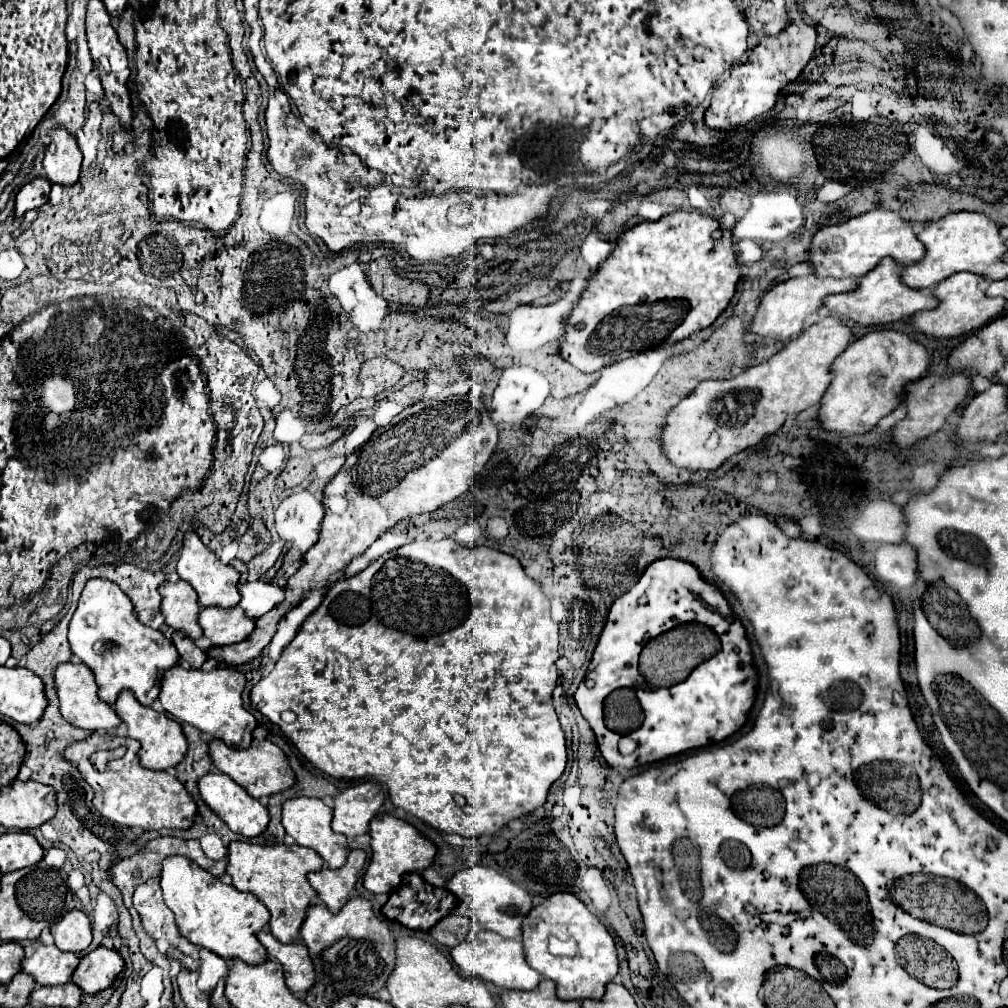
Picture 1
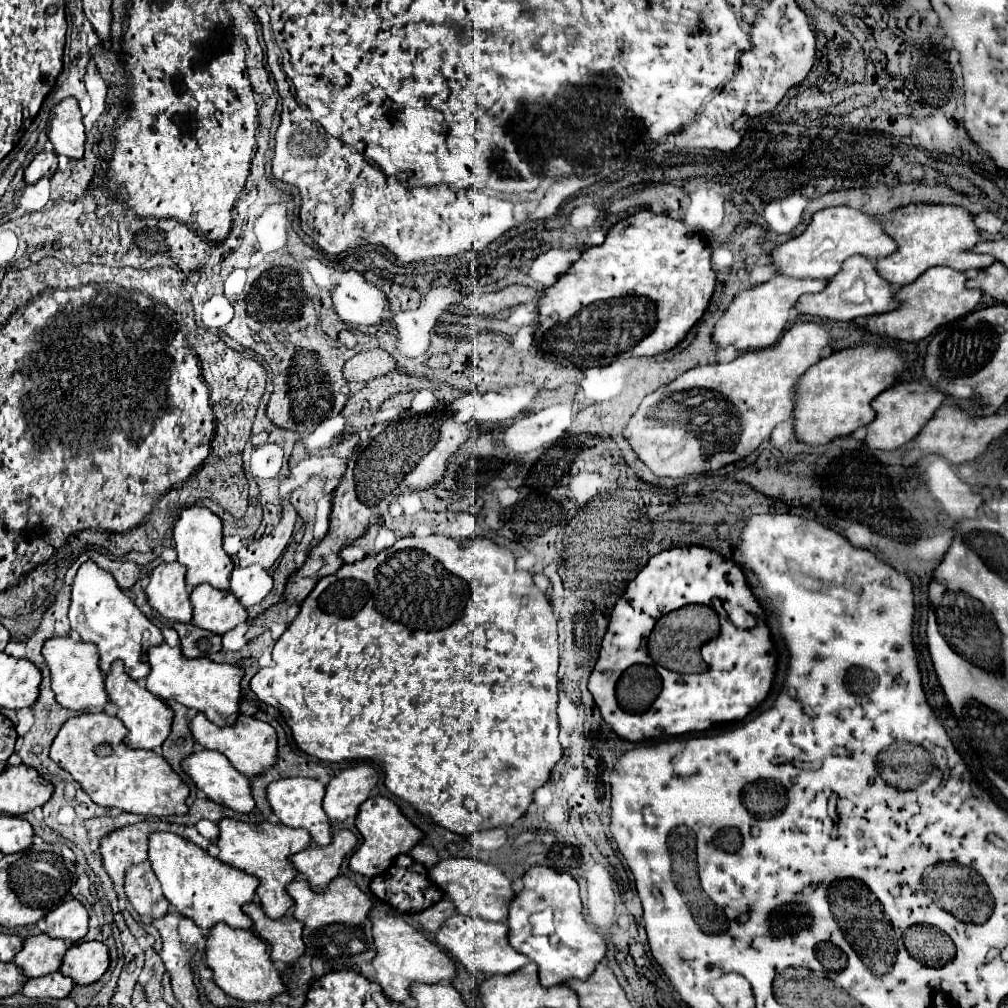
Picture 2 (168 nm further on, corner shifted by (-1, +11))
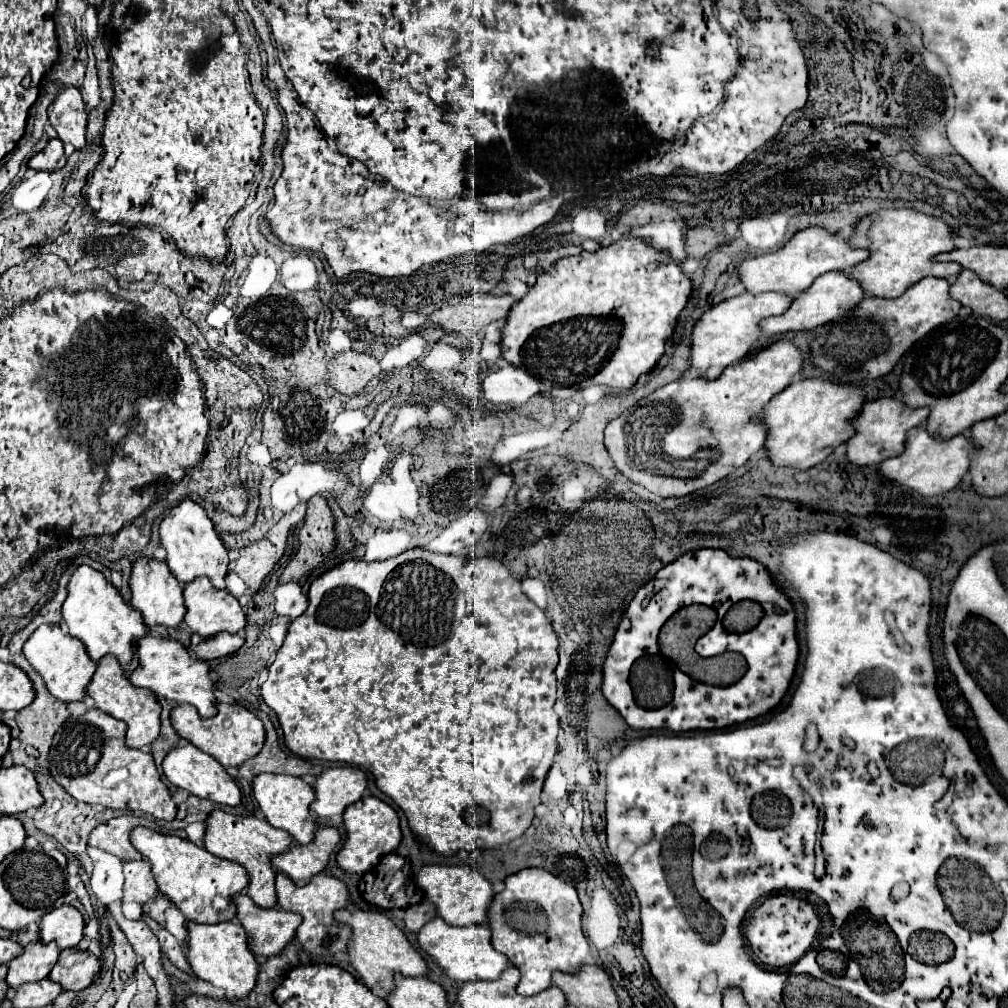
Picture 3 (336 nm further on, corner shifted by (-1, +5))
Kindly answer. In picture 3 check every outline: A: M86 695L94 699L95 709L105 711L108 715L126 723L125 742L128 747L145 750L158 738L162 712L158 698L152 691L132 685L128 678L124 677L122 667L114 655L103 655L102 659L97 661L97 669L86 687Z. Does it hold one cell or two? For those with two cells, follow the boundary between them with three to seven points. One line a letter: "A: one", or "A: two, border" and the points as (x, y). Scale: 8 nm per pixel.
A: one

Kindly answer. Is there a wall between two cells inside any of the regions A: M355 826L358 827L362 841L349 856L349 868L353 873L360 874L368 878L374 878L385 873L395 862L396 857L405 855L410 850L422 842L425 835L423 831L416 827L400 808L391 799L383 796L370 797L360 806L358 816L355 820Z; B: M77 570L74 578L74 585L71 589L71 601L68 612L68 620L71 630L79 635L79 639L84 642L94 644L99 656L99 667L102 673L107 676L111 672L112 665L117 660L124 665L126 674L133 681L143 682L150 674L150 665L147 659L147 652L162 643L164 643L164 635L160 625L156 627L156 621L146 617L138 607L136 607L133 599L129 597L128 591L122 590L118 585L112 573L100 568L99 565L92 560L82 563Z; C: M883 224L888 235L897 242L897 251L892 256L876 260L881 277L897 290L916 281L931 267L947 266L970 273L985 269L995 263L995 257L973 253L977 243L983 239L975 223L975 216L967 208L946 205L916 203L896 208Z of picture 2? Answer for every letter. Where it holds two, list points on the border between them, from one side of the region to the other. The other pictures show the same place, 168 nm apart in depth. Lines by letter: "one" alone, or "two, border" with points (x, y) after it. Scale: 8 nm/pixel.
A: one
B: one
C: one

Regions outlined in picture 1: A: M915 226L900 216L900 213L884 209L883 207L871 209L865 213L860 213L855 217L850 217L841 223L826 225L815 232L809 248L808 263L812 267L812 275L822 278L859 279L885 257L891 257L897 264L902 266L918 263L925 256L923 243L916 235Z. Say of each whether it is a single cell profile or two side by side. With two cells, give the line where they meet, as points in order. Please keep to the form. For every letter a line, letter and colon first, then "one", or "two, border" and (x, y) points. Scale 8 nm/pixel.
A: one

